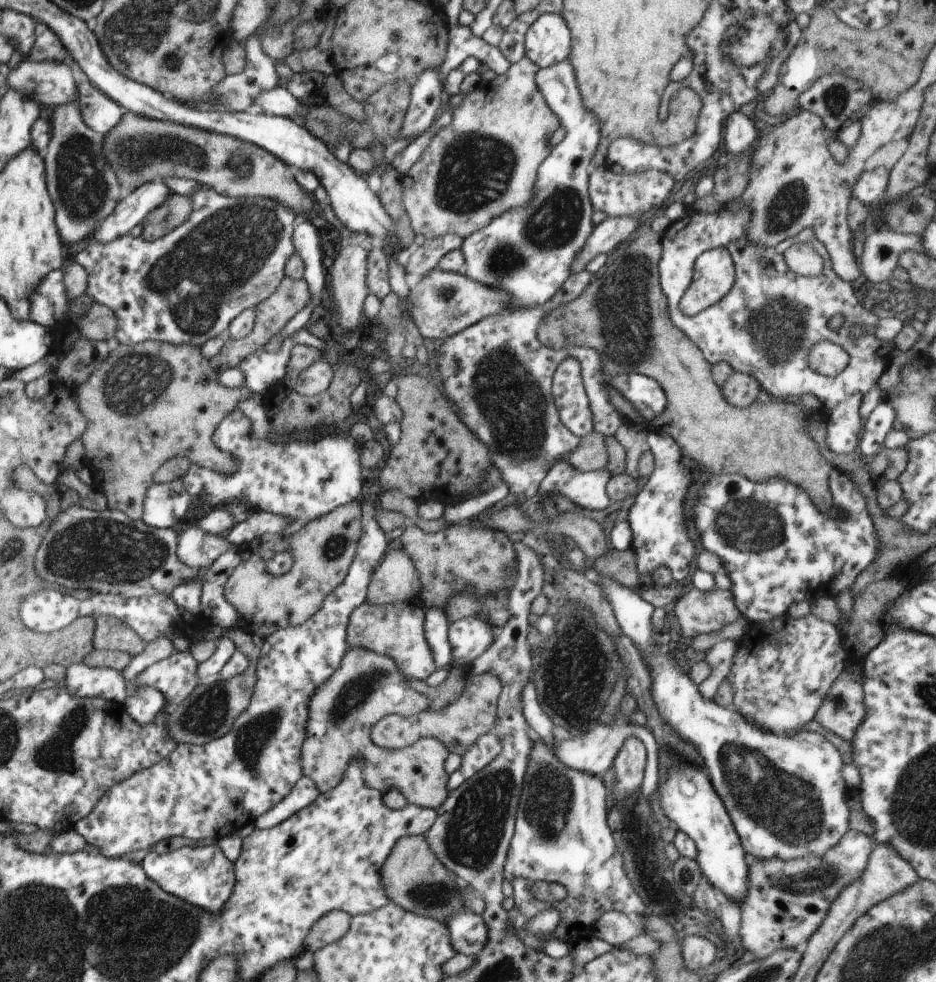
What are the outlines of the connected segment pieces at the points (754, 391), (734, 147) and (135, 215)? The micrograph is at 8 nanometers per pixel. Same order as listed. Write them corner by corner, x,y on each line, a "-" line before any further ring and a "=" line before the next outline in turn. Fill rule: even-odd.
734,372
723,384
720,392
725,402
735,408
747,408
759,399
759,386
757,380
751,374
745,372
=
738,109
727,116
722,132
728,153
735,157
751,148
753,140
759,137
760,129
755,127
747,109
=
152,181
145,182
140,186
137,186
136,189
131,190
125,198
121,198
117,202
117,205
103,218
103,221
93,232
91,232
91,240
85,244
90,242
97,242
97,244
105,244
105,242
111,242
118,237
123,235
127,235
129,231
138,223
143,220
145,214
148,214
153,208
157,208
157,206
161,206
165,200
167,200
167,196
171,198
171,193
169,188
163,184
163,181

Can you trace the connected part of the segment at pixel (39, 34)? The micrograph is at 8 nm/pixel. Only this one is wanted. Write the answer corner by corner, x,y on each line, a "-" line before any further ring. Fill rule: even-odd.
40,22
34,26
33,46
31,46
27,57
23,56
22,60
27,62
55,60
55,62
72,63
67,50
65,50
65,46
57,38
55,32

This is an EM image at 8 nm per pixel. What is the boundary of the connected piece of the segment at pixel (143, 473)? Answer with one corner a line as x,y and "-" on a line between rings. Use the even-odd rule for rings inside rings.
144,341
135,346
118,345
85,383
73,390
86,421
80,435
83,465
91,472
93,490
105,496
107,509
120,511
133,521
142,519
145,490
153,484
153,472
172,456
182,455
190,464
203,466
223,476
237,470
237,458
229,452
221,452
211,442
211,436
217,424
239,406
237,402
251,398
252,393
244,385
235,389
221,386
209,359
201,356
201,347
157,341

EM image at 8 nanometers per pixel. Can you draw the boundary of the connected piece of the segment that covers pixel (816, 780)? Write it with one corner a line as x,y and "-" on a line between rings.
597,572
596,574
596,581
594,584
597,584
600,587
601,596
605,598
606,602
610,605
615,622
619,626
622,636
626,636
631,640
634,648
641,654
643,667
645,667
647,672
651,674
651,676
649,676
651,680
650,696
653,700
655,700
655,706
657,706
657,710
659,710
659,716
663,718
663,722
673,728
673,731
677,734
677,736
681,736
683,742
691,742
691,744
693,744
693,748
695,748
699,756
701,756
702,765
706,770
709,782
711,782
711,786
713,786
715,794
717,794
717,797
721,800
721,804
723,804
723,807
733,824
733,829
739,838
739,842
741,842
741,847
745,850
745,855
749,856
751,859
757,860
765,860
765,858
769,860
769,858
773,858
773,856
783,858
783,860
785,860
785,858
797,859
803,858
804,854
807,857
811,856
812,858
821,859
825,852
829,852
829,850
831,850
831,846
835,846
837,842
840,842
841,836
843,836
843,834
845,834
848,830
849,810
846,802
848,790
845,782
843,782
843,776
841,776
841,766
843,766
843,763
836,748
831,745
831,742
827,742
823,736
815,732
809,732
809,730
799,732
799,734
795,734
795,736
775,736
775,734
769,734
769,732
761,732
761,730
753,726
752,723
745,722
745,720
739,716
738,712
733,710
731,707
723,708
723,706
715,704
713,700
703,698
703,696
701,696
701,692
697,690
697,684
693,684
693,682
689,680
688,674
684,674
677,666
675,658
673,658
673,650
663,644
657,644
653,638
653,635
656,633
655,628
652,626
654,607
640,598
640,594
637,589
623,586
603,574
599,574

